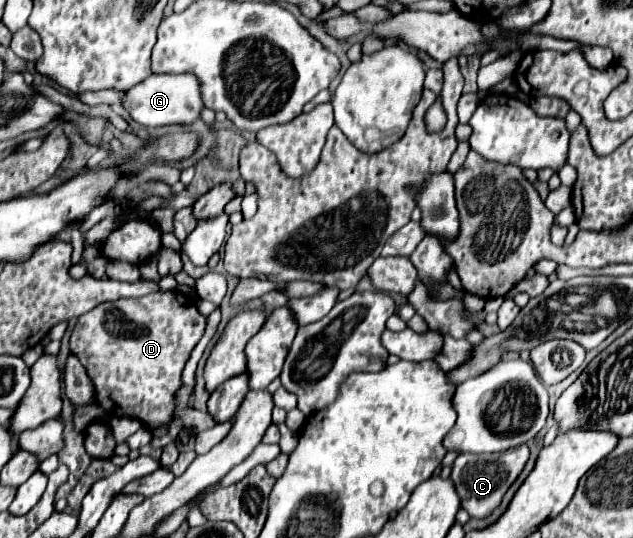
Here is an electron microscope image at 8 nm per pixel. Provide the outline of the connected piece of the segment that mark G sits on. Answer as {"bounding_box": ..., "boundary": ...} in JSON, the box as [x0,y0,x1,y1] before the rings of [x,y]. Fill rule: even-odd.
{"bounding_box":[123,75,205,127],"boundary":[[[149,75],[145,81],[127,89],[123,99],[129,115],[145,127],[165,127],[165,125],[191,125],[201,117],[205,103],[201,101],[199,81],[193,75]]]}

